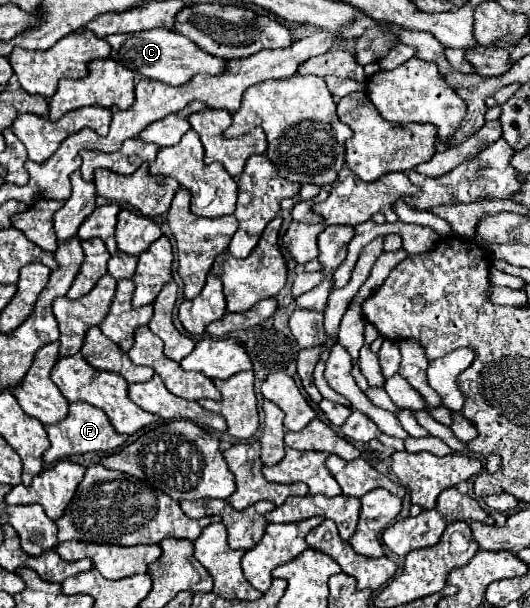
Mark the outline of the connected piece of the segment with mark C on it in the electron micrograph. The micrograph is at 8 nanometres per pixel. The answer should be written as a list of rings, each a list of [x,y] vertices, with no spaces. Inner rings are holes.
[[[152,28],[144,32],[132,32],[132,34],[112,34],[112,36],[106,36],[106,42],[112,48],[110,52],[112,60],[124,64],[132,72],[138,72],[146,78],[152,78],[170,86],[186,84],[196,74],[216,76],[226,68],[226,60],[216,58],[208,52],[202,52],[192,40],[168,28]]]

